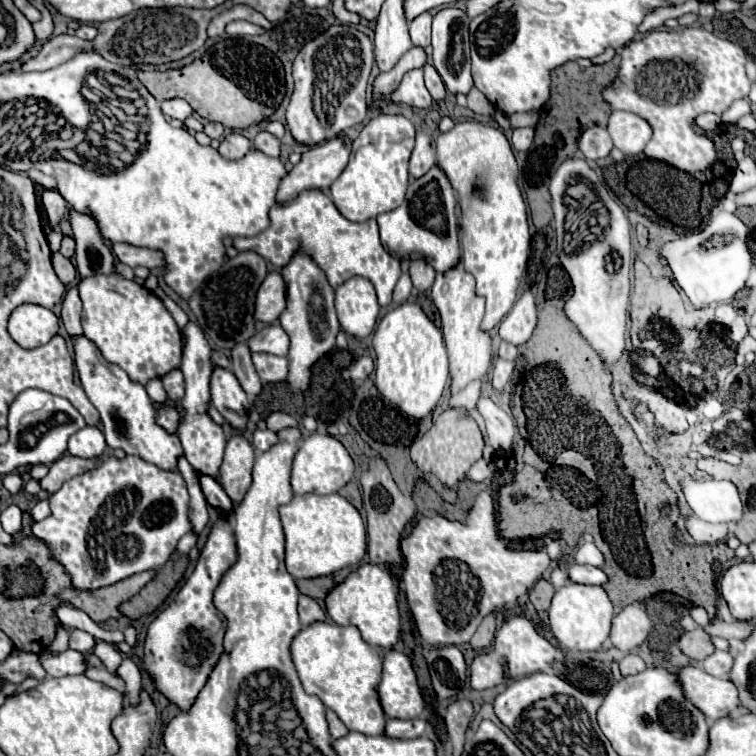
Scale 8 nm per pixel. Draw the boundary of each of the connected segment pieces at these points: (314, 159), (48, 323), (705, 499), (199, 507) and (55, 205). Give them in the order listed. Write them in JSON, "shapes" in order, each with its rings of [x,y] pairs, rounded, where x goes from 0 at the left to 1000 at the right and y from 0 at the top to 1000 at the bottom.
{"shapes":[[[[451,179],[406,197],[398,216],[393,216],[380,229],[377,239],[372,239],[372,255],[366,255],[366,266],[377,269],[382,261],[393,261],[393,255],[403,250],[435,250],[459,221],[464,192],[467,187],[459,179]]],[[[25,403],[12,419],[12,443],[30,462],[46,462],[65,454],[78,435],[70,411],[52,403]]],[[[906,631],[901,642],[914,676],[925,687],[938,692],[964,692],[964,694],[980,689],[983,665],[970,639],[948,634]]],[[[242,620],[242,634],[247,636],[250,644],[250,655],[253,655],[253,671],[250,671],[250,687],[255,692],[255,702],[269,702],[269,697],[274,694],[274,663],[271,655],[263,644],[261,636],[255,636],[255,623],[253,620]]],[[[57,253],[57,258],[54,258],[54,269],[57,269],[57,274],[60,274],[65,298],[67,298],[67,300],[78,300],[81,290],[86,287],[89,266],[86,266],[75,253]]]]}

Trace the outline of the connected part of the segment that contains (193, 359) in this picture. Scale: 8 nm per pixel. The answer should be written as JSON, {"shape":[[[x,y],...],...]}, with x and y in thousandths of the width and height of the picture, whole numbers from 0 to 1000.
{"shape":[[[255,425],[247,427],[242,435],[245,456],[242,456],[242,480],[239,480],[239,493],[245,499],[245,522],[239,528],[239,536],[245,541],[245,557],[237,562],[234,573],[245,597],[245,607],[253,612],[255,623],[261,631],[276,628],[282,634],[290,631],[290,618],[295,610],[295,594],[298,594],[298,575],[295,567],[274,552],[274,538],[276,538],[276,504],[282,496],[282,480],[279,480],[279,459]]]}

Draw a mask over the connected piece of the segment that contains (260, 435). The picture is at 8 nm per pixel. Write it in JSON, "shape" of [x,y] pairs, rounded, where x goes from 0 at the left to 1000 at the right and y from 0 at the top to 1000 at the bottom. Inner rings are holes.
{"shape":[[[351,567],[351,570],[337,570],[337,575],[335,575],[335,589],[337,589],[337,594],[340,597],[353,597],[353,594],[358,594],[364,586],[369,586],[369,578],[366,578],[366,573],[361,573],[361,570],[356,570],[356,567]]]}

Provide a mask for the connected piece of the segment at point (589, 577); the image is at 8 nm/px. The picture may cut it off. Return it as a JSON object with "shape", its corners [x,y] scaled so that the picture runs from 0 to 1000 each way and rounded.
{"shape":[[[761,745],[753,750],[753,763],[761,771],[771,771],[771,774],[800,774],[806,769],[798,753],[784,747],[761,747]]]}

